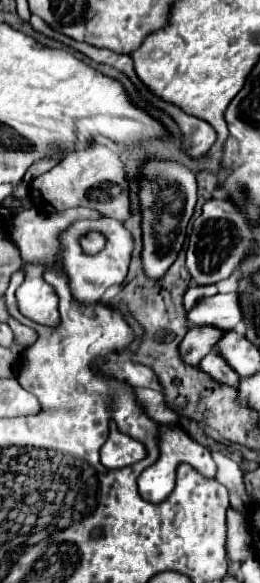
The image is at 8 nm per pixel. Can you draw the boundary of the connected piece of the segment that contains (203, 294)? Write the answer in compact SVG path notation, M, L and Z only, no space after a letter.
M212 284L212 286L190 286L184 294L184 306L186 310L190 310L190 306L194 306L194 302L198 302L198 298L208 298L210 294L216 294L218 288Z

